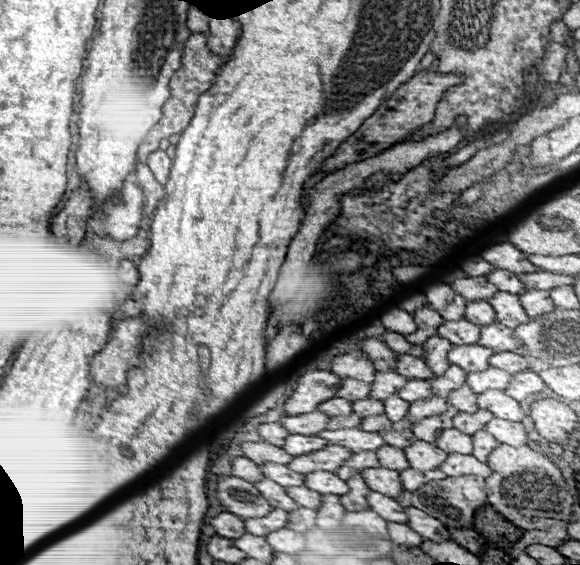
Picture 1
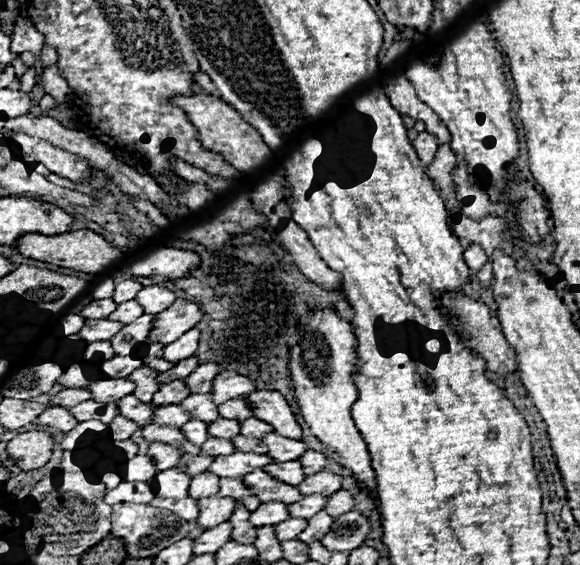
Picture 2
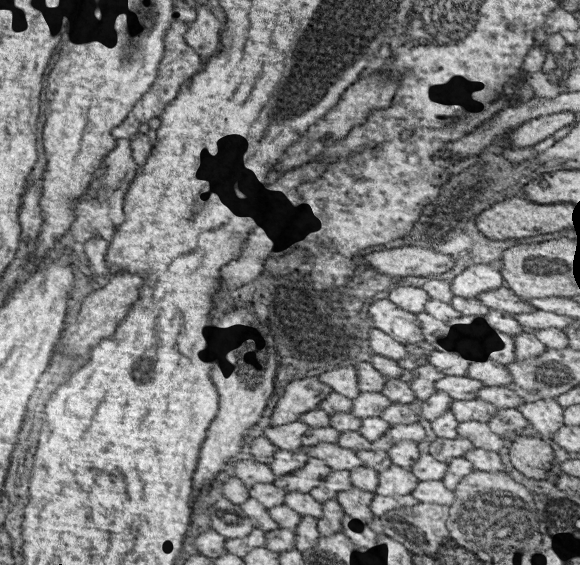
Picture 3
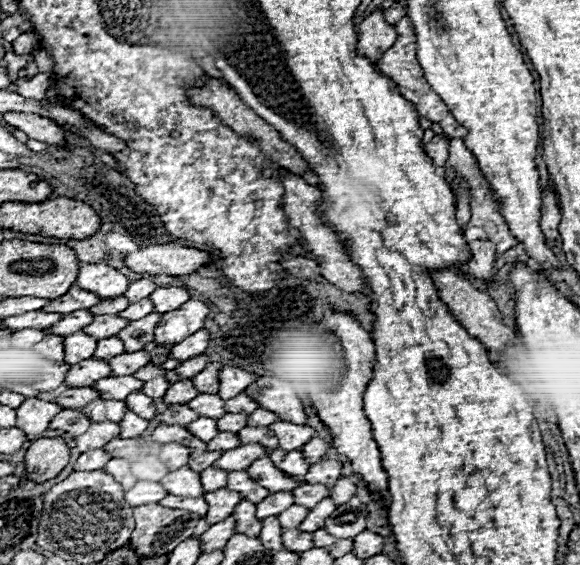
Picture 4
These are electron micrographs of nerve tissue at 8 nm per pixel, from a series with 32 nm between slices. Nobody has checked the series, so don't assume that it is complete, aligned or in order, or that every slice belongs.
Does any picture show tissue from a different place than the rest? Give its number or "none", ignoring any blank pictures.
none

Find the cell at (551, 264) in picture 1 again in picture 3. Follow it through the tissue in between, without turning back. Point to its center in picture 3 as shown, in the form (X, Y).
(567, 307)

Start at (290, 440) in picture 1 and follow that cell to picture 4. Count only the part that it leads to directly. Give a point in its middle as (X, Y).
(293, 463)

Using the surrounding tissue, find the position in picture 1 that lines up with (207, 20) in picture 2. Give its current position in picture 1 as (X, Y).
(417, 4)

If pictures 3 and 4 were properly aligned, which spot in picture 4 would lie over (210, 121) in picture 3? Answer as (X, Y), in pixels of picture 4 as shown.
(369, 121)

